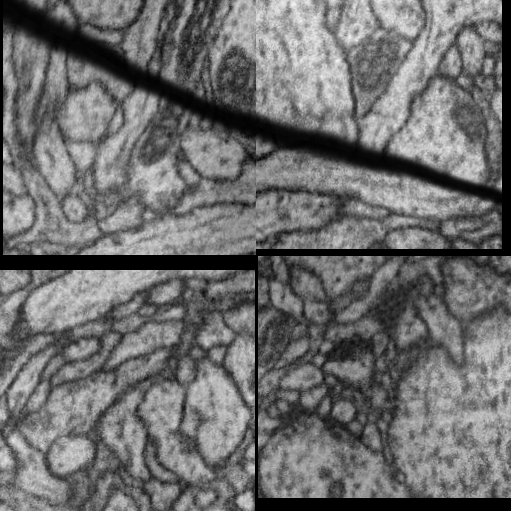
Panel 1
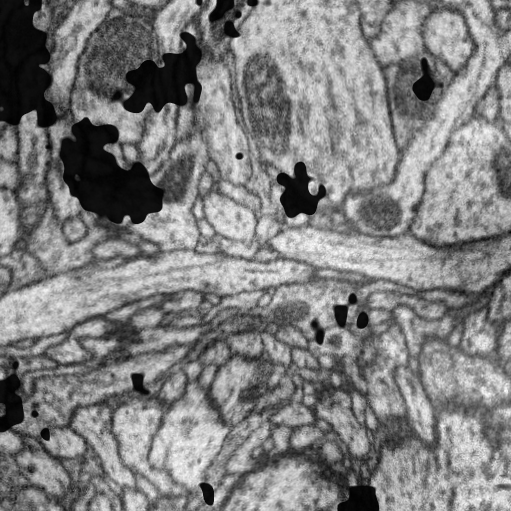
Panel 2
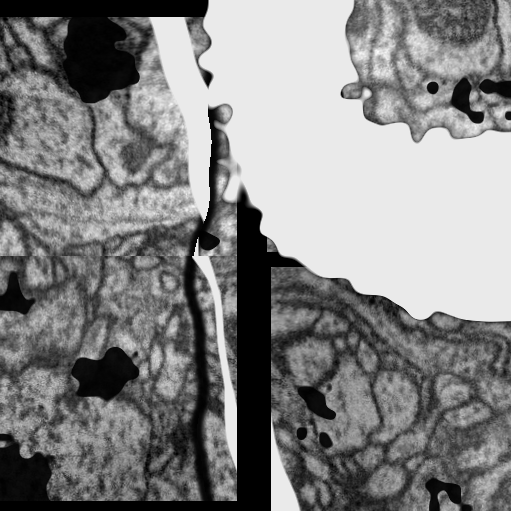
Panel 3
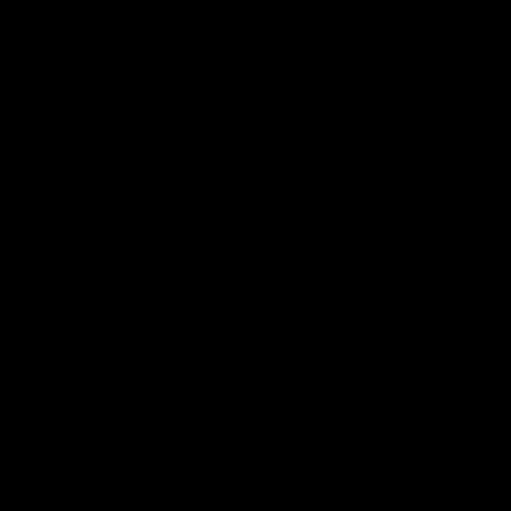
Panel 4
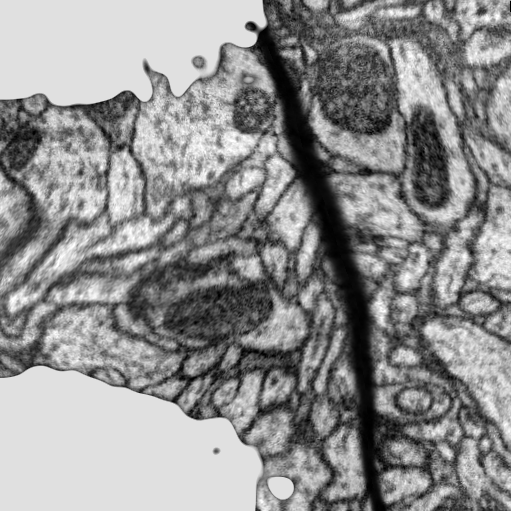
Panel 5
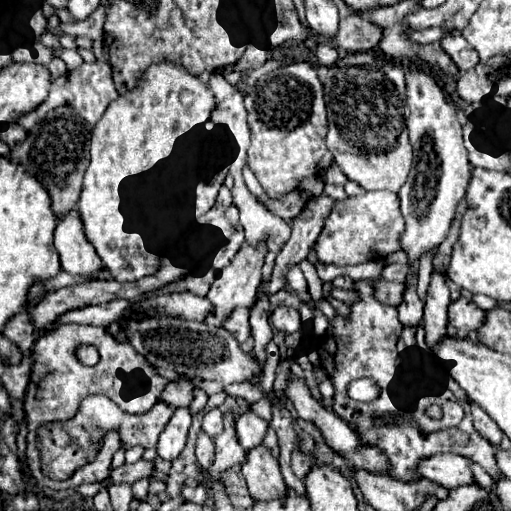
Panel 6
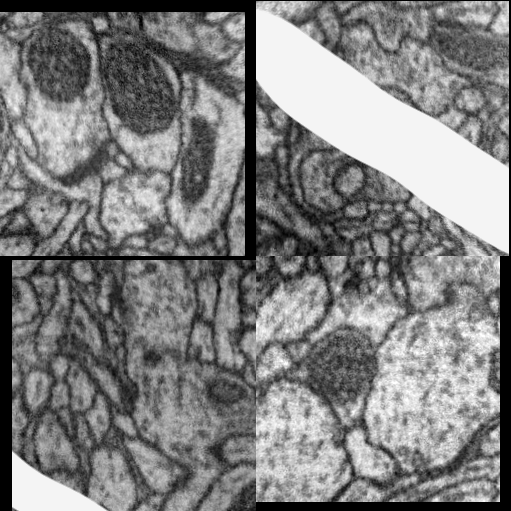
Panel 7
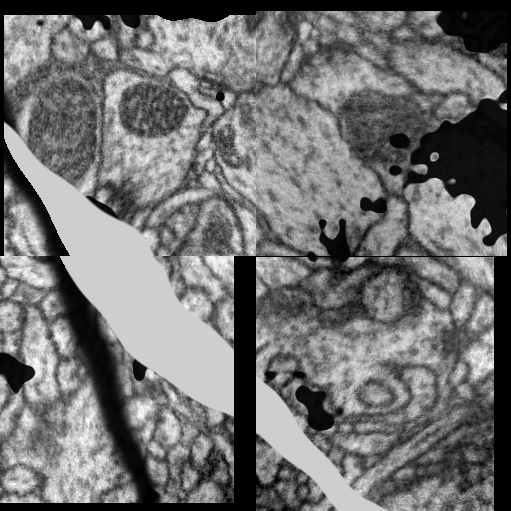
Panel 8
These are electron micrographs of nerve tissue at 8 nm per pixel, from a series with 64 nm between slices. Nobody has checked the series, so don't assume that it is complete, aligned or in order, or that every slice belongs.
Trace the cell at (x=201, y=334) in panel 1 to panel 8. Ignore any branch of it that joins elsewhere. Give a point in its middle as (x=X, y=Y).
(x=191, y=478)

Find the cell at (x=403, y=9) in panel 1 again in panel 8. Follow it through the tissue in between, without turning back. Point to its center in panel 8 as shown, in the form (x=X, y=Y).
(x=444, y=72)

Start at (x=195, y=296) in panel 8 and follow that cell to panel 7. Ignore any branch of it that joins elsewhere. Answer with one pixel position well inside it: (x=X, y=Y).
(x=44, y=284)

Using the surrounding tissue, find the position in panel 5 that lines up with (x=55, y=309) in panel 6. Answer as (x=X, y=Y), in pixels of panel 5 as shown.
(x=67, y=283)

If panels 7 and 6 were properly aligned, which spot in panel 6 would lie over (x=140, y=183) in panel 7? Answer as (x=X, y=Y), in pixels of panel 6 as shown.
(x=365, y=211)

